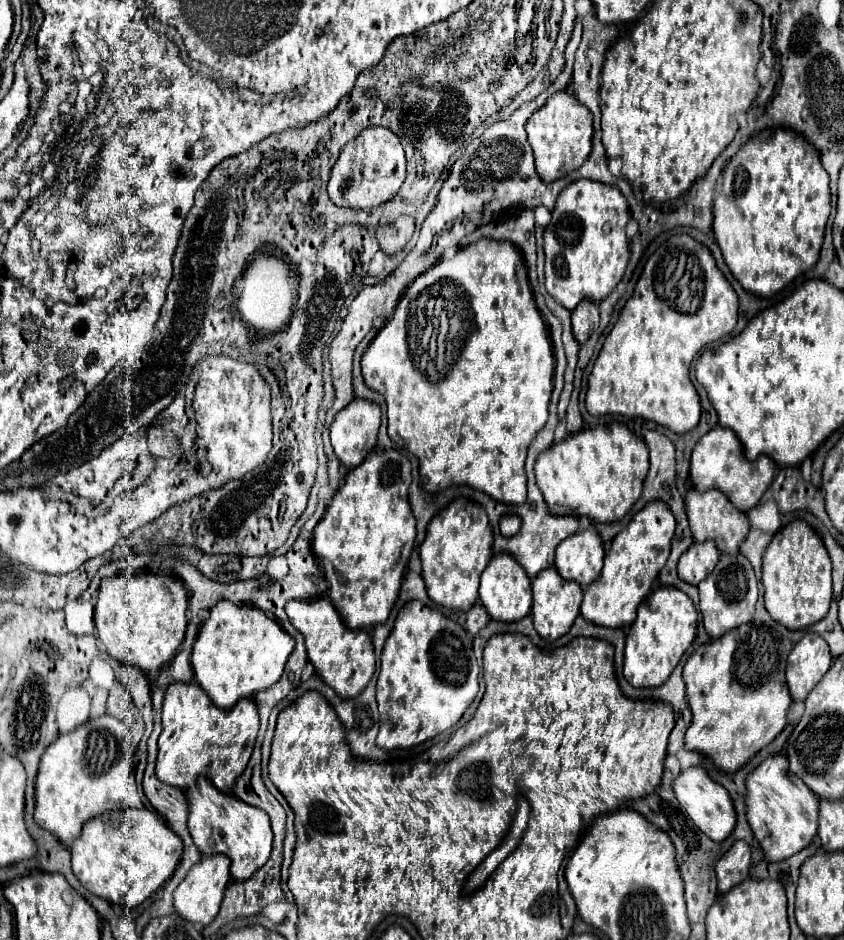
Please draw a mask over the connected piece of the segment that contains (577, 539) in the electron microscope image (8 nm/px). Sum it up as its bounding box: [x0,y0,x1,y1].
[556,526,604,588]

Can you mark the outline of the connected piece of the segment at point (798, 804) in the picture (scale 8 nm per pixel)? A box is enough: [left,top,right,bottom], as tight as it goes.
[746,754,818,862]

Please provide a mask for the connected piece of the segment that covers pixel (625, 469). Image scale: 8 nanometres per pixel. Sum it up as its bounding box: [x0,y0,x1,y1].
[536,424,648,524]

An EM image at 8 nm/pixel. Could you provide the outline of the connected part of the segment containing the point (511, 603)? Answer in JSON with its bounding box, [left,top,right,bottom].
[480,554,532,622]

